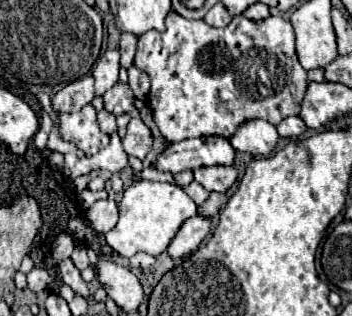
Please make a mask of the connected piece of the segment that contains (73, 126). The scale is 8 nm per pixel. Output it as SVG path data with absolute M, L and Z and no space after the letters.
M91 105L83 107L77 113L59 115L59 125L61 125L61 135L77 143L87 157L95 155L99 149L109 145L109 135L101 133L97 125L97 113Z

